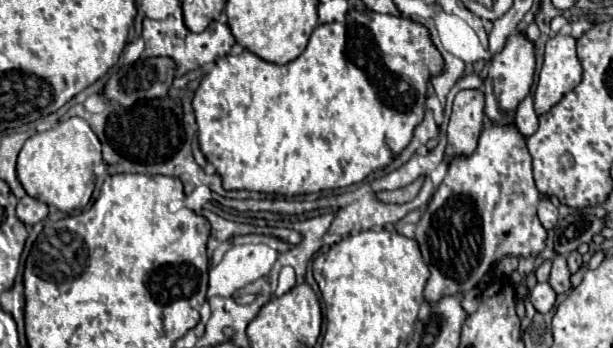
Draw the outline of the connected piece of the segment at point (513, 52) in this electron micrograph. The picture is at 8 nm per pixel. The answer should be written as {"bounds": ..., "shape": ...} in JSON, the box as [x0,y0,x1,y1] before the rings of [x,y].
{"bounds":[484,33,534,125],"shape":[[[512,33],[506,39],[506,45],[500,53],[496,53],[490,59],[488,65],[488,79],[484,81],[484,95],[486,95],[486,117],[490,121],[496,121],[498,125],[514,121],[514,113],[518,103],[530,93],[532,81],[534,81],[534,43],[526,37],[526,33]]]}

